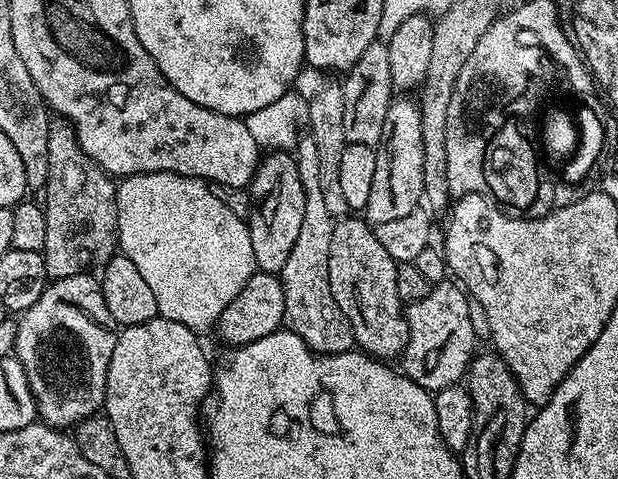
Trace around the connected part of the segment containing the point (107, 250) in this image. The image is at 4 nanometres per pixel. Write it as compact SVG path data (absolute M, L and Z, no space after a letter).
M51 119L48 134L48 178L44 189L44 207L48 218L48 238L44 255L46 258L46 274L51 281L69 276L80 276L89 273L90 268L97 269L105 265L118 248L118 189L110 173L104 171L86 156L78 144L77 131L69 120Z

